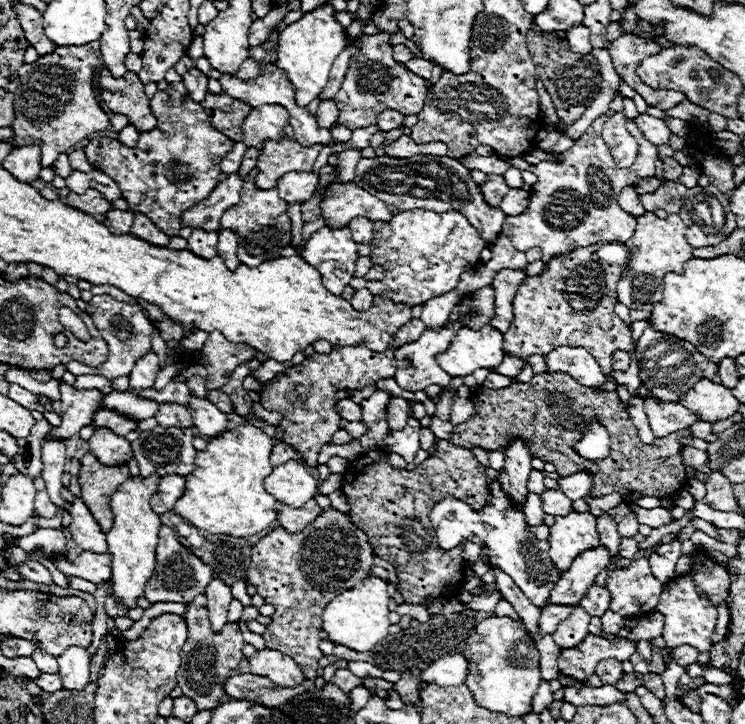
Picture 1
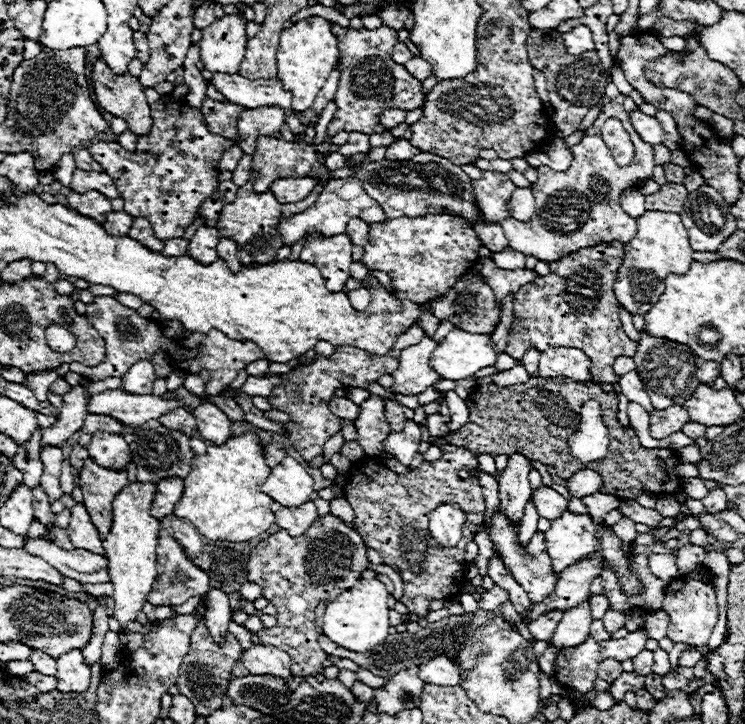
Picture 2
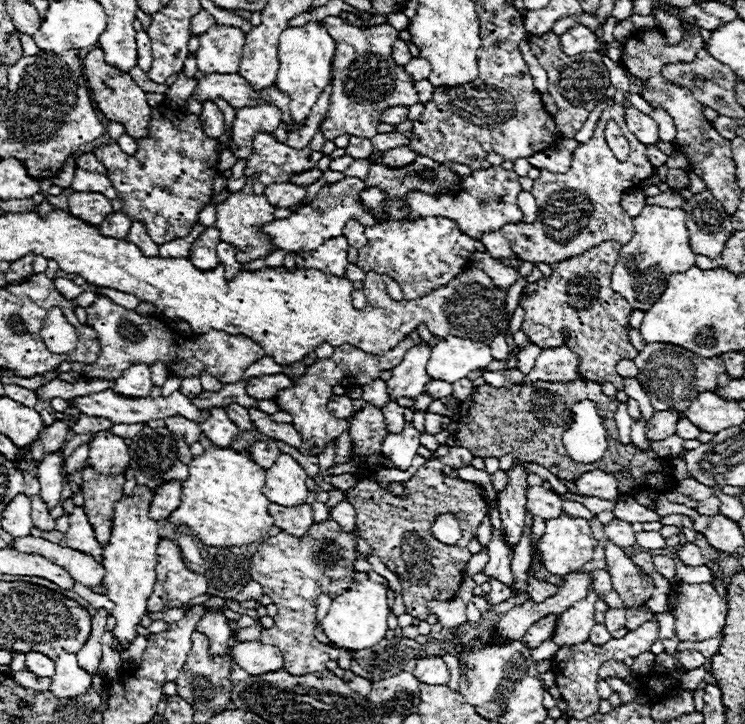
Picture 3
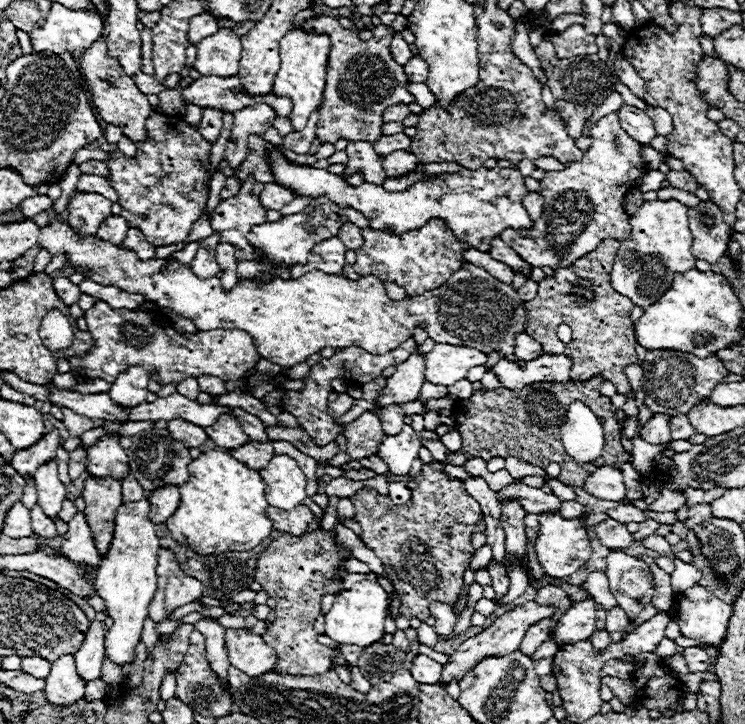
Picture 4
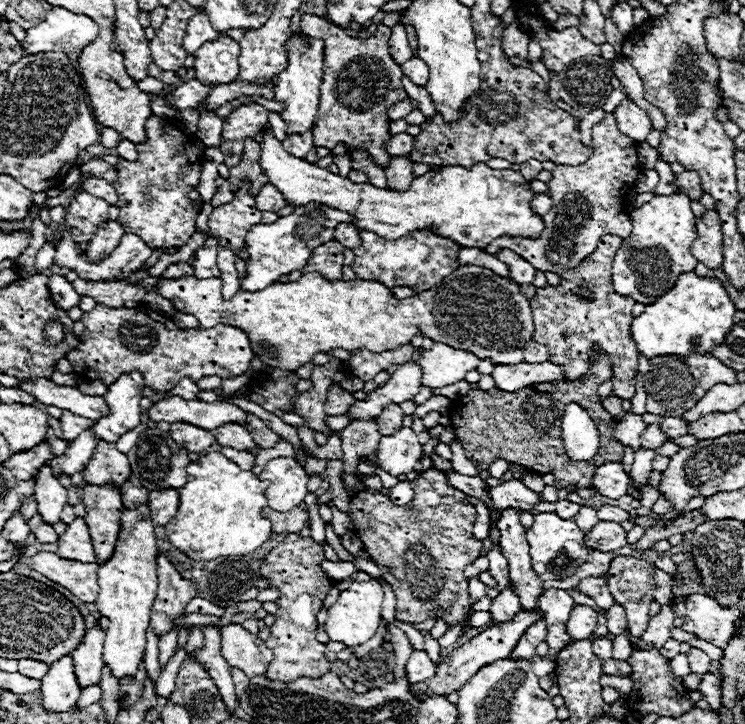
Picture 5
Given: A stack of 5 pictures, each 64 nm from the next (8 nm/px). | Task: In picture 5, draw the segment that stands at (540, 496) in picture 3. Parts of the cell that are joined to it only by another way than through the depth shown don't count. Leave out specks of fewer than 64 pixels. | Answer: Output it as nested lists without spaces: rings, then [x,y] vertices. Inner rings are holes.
[[[510,480],[502,482],[500,486],[488,486],[488,496],[494,504],[494,508],[504,510],[504,508],[522,508],[530,510],[536,502],[540,502],[540,494],[528,490],[520,480]]]

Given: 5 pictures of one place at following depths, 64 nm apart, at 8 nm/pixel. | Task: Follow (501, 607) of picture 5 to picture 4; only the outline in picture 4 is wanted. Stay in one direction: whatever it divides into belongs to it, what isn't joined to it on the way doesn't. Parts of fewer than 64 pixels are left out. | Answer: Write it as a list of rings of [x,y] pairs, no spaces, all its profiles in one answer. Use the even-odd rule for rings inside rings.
[[[510,566],[508,570],[510,570],[510,590],[506,592],[506,596],[496,600],[496,604],[506,608],[506,610],[510,610],[510,604],[514,604],[514,600],[518,596],[522,596],[526,592],[526,588],[528,588],[528,578],[526,578],[526,574],[522,570],[516,570],[514,566]]]

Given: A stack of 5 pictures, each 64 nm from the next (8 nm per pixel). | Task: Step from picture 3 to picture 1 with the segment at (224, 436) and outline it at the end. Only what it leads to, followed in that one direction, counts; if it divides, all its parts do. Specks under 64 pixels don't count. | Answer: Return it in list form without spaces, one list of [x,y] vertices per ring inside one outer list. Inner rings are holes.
[[[190,396],[190,404],[188,410],[194,418],[194,426],[200,430],[202,436],[214,438],[222,432],[228,430],[228,418],[224,412],[220,412],[212,402],[208,400],[200,400],[196,396]]]

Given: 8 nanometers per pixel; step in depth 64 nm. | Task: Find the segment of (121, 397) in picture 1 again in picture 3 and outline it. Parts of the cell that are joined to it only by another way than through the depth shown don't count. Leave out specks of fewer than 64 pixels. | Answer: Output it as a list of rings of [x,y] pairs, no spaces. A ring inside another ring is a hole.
[[[104,390],[98,394],[90,394],[90,396],[76,396],[68,400],[70,404],[74,404],[82,414],[92,416],[92,418],[108,418],[112,424],[138,424],[138,422],[150,422],[150,420],[166,420],[170,416],[184,416],[196,424],[204,422],[208,418],[208,410],[200,410],[196,408],[184,394],[174,392],[166,398],[158,396],[158,398],[138,398],[138,400],[130,400],[130,398],[116,398],[116,394],[112,394],[112,390]]]

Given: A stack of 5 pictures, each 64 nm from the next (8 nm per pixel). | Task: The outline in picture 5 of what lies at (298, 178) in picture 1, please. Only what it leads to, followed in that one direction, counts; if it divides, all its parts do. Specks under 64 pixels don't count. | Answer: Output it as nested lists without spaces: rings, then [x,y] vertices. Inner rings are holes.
[[[266,184],[260,190],[260,194],[256,196],[256,208],[260,212],[266,212],[266,210],[268,212],[278,212],[278,210],[282,210],[282,206],[286,206],[286,202],[284,202],[282,194],[272,184]]]

